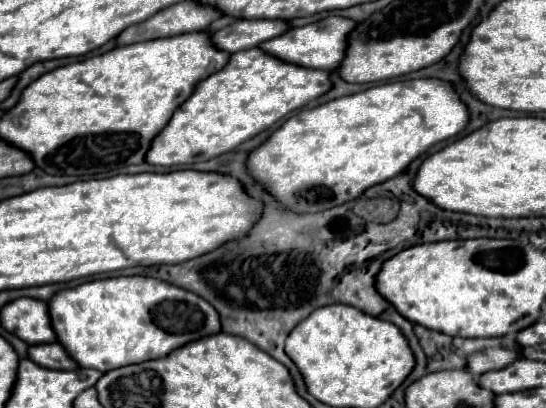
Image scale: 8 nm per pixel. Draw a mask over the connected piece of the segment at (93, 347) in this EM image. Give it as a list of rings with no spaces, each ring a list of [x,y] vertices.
[[[149,276],[93,280],[59,290],[49,302],[57,342],[79,364],[109,372],[121,366],[163,358],[197,338],[221,332],[217,310],[201,296]]]

